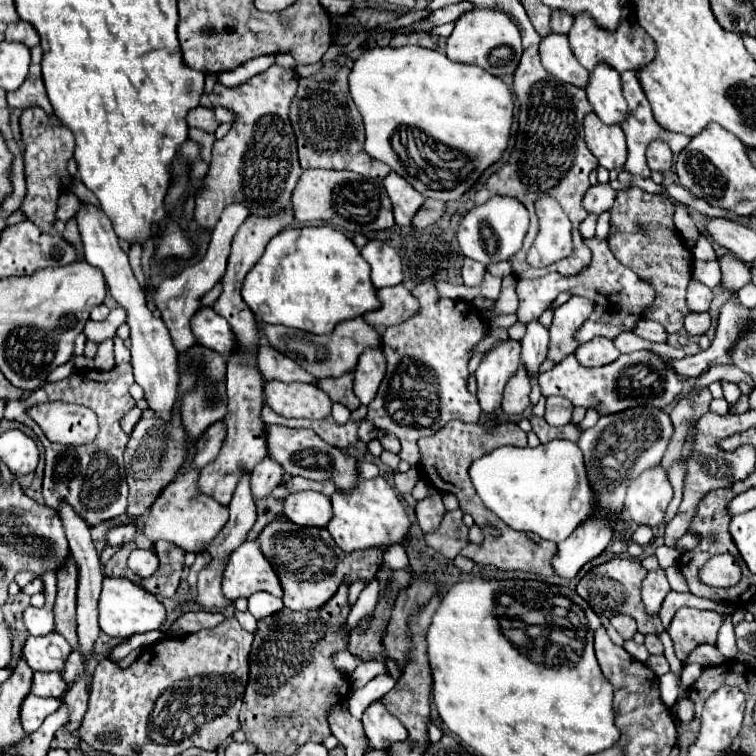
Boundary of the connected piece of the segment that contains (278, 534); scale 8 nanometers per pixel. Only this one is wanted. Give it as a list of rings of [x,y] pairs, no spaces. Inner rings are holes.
[[[275,521],[265,527],[265,531],[259,535],[261,551],[263,555],[273,563],[281,583],[283,583],[283,603],[285,607],[293,611],[303,611],[303,609],[321,609],[339,589],[341,583],[355,583],[355,581],[365,581],[369,583],[381,563],[381,553],[379,551],[367,551],[359,555],[347,555],[339,551],[335,545],[327,545],[321,539],[321,533],[317,531],[315,535],[303,533],[303,527],[291,523],[291,521]]]

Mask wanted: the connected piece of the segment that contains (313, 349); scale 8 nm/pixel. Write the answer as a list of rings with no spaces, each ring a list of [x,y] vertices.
[[[355,317],[355,319],[339,323],[339,327],[335,327],[335,331],[331,331],[329,335],[313,335],[313,333],[295,331],[295,329],[283,327],[283,325],[263,325],[263,329],[265,329],[269,343],[275,349],[279,349],[279,353],[283,353],[289,359],[293,359],[295,363],[299,363],[305,371],[309,371],[317,379],[341,377],[355,369],[359,355],[365,349],[381,347],[381,335],[363,317]]]

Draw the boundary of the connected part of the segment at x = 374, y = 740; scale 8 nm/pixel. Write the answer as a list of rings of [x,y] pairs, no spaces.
[[[375,701],[363,713],[363,729],[369,739],[371,749],[389,749],[397,741],[407,739],[407,729],[403,723],[387,713],[387,709]]]

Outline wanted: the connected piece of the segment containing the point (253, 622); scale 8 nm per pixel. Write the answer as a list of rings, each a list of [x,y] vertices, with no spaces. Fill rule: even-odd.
[[[237,611],[235,617],[237,617],[237,621],[241,623],[241,627],[243,627],[245,631],[249,631],[249,633],[257,633],[257,619],[255,619],[249,611],[245,611],[245,613]]]

